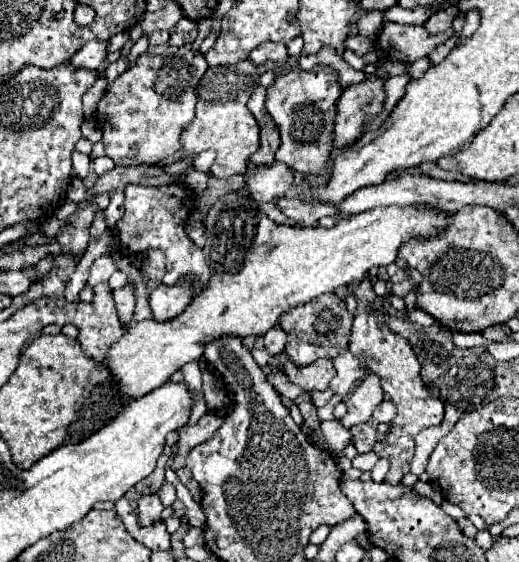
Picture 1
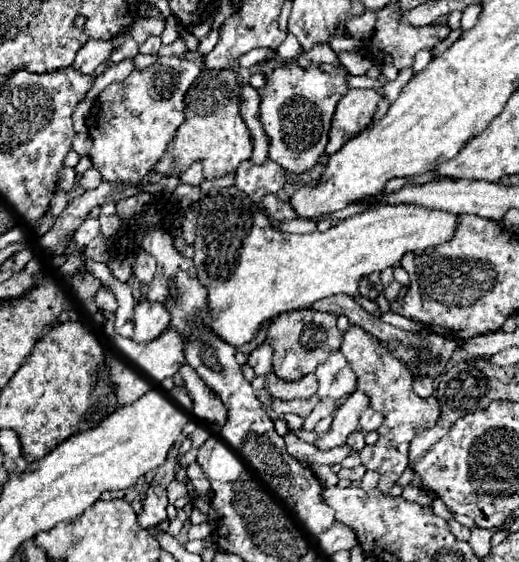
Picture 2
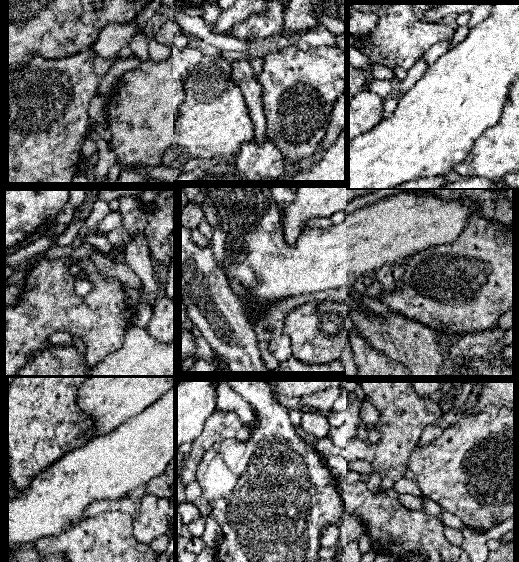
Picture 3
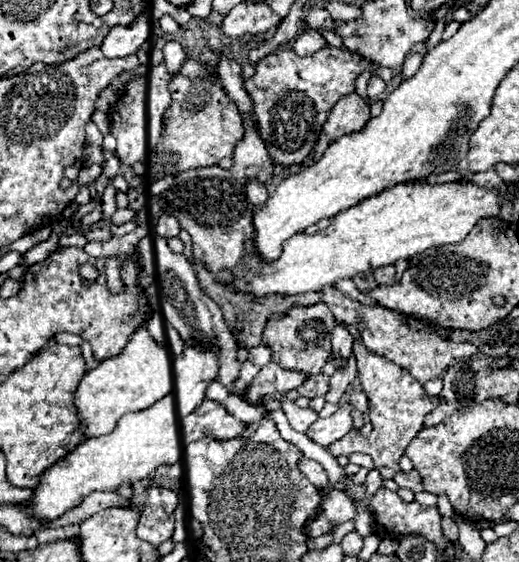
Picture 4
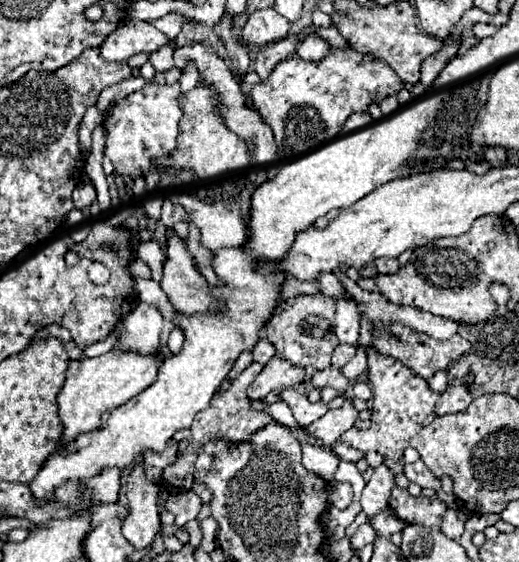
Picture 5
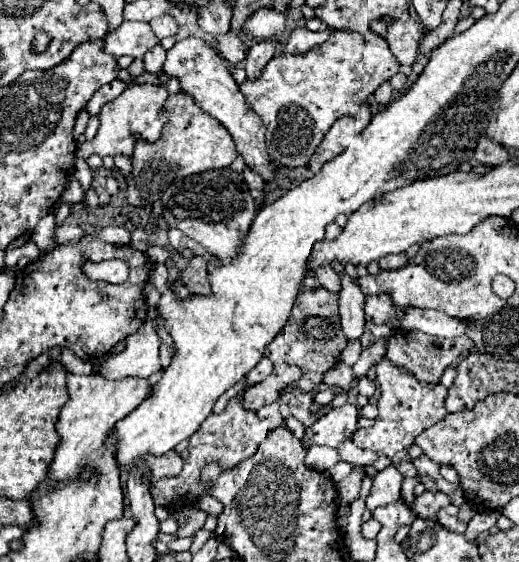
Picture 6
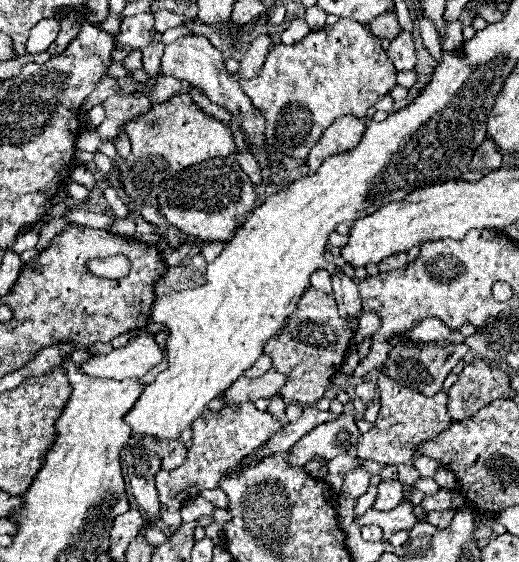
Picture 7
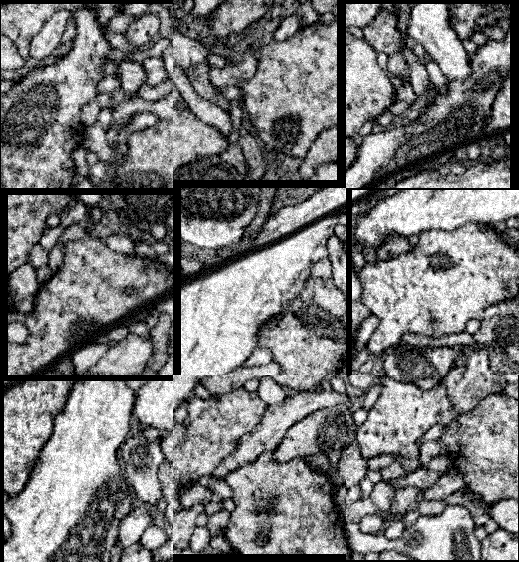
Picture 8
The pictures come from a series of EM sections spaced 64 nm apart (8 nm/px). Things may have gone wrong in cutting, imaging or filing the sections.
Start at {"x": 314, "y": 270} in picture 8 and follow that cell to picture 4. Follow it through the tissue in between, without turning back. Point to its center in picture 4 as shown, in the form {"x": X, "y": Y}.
{"x": 426, "y": 355}

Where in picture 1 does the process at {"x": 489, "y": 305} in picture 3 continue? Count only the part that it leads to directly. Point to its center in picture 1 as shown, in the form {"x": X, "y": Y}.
{"x": 477, "y": 276}

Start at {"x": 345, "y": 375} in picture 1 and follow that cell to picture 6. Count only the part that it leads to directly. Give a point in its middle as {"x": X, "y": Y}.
{"x": 351, "y": 300}

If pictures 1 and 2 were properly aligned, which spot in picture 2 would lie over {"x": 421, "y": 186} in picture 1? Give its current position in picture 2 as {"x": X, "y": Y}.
{"x": 416, "y": 191}

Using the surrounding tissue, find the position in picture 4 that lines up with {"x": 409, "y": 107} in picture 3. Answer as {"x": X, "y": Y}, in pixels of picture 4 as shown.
{"x": 400, "y": 103}

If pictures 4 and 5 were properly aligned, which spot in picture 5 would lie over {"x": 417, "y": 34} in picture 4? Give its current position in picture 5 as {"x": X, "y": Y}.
{"x": 431, "y": 48}

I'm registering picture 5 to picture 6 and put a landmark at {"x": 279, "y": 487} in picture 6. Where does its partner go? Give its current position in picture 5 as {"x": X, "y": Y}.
{"x": 275, "y": 489}

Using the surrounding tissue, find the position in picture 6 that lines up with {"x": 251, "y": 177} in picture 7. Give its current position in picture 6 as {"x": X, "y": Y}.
{"x": 249, "y": 184}

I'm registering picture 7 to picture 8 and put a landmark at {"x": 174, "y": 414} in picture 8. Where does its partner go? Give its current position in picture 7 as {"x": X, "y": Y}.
{"x": 179, "y": 432}

